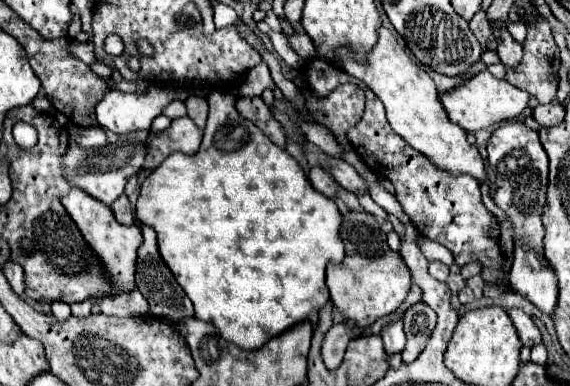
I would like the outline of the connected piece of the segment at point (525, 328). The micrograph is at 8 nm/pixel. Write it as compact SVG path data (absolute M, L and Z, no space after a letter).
M507 309L507 315L511 317L511 321L519 333L519 339L523 341L525 347L533 347L533 345L541 343L541 333L527 313L523 313L521 309Z

